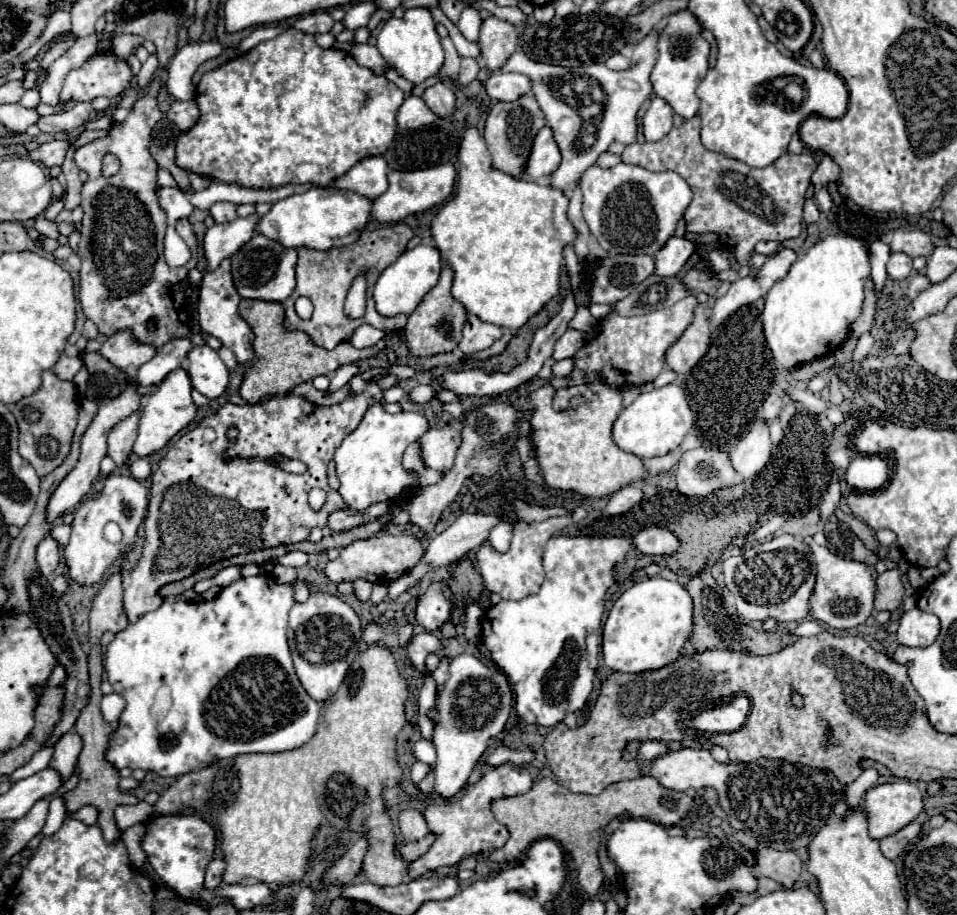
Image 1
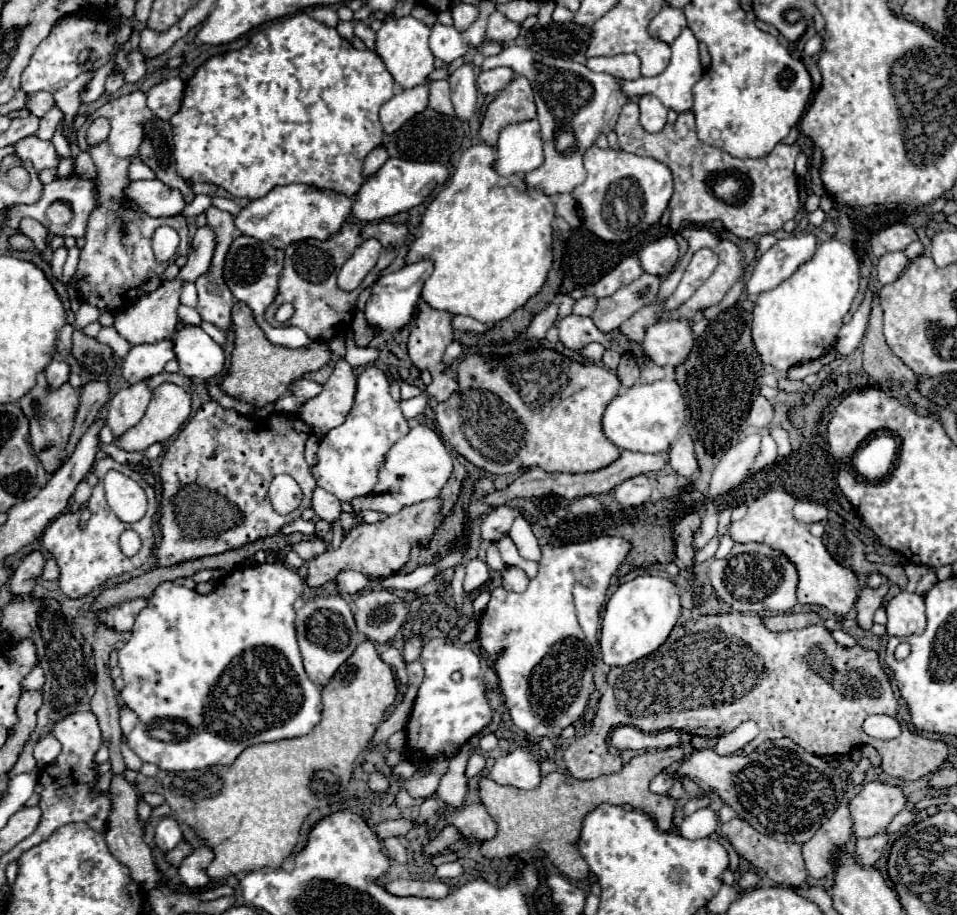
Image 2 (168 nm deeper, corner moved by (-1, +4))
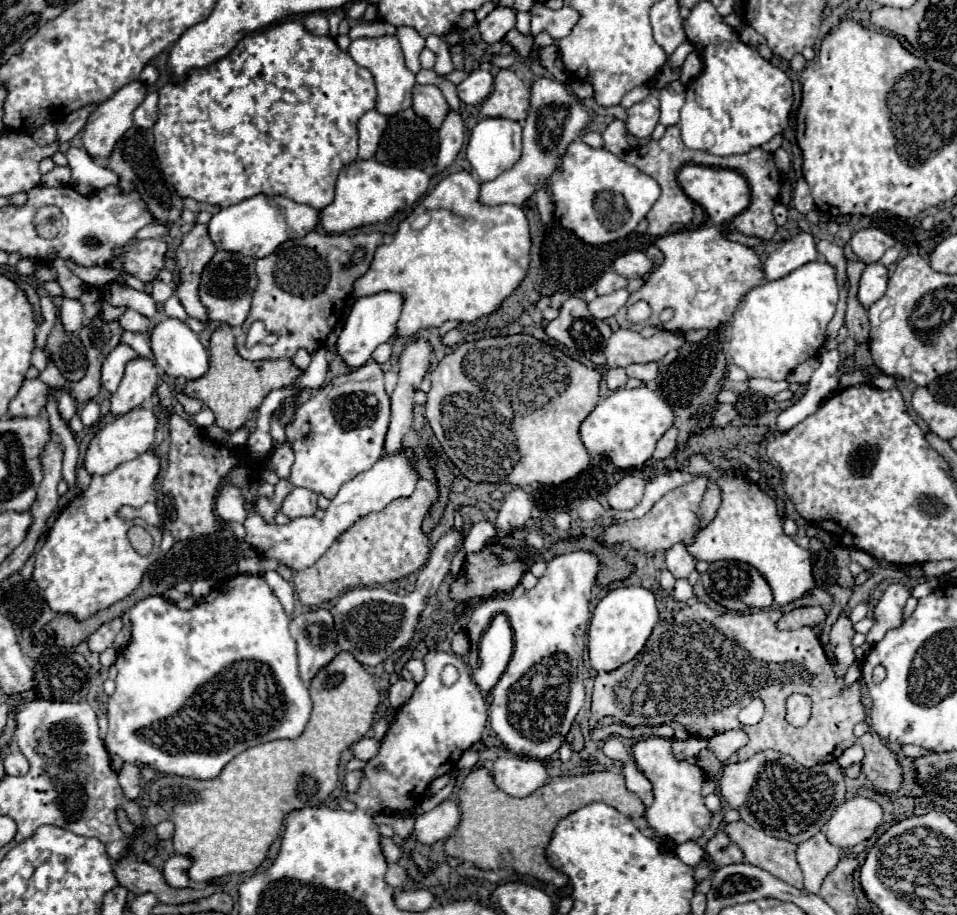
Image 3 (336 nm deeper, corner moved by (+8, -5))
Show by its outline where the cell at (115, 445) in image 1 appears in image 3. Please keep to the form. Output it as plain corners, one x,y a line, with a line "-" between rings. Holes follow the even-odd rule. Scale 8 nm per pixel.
136,358
128,362
120,388
110,398
110,414
122,416
132,408
142,406
148,398
152,398
156,384
158,384
158,370
150,360

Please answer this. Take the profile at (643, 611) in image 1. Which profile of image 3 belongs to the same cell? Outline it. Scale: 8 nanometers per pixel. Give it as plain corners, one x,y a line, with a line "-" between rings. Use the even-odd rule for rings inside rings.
626,586
608,592
608,596
598,602
588,630
588,652
592,668
596,672
612,672
622,664
630,662
644,648
656,622
658,608
656,598
650,590
640,586

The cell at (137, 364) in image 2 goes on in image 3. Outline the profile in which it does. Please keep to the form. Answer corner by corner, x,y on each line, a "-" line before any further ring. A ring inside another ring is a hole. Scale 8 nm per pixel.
118,344
110,354
108,358
104,360
102,364
102,386
112,394
118,390
118,384
124,376
124,370
126,370
126,364
130,360
136,360
138,354
136,350
132,350
130,346
124,346
124,344

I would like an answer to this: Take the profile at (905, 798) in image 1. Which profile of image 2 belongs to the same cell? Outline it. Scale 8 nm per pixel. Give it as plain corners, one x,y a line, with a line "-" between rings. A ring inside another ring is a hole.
867,783
849,803
855,837
881,833
891,819
905,807
905,795
889,783

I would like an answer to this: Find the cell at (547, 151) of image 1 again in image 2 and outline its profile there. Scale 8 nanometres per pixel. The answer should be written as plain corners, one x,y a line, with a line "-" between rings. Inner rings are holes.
539,121
513,123
503,127
495,143
493,169
499,175
523,175
537,169
543,163
543,141
539,133

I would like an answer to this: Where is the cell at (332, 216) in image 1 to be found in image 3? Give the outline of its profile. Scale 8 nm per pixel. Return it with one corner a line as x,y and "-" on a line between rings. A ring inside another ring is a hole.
260,194
252,196
252,200
244,200
240,204
222,208
208,222
208,232
218,250
240,252
252,258
264,258
272,254
286,240
296,240
316,230
318,224
320,224
320,210
308,204
298,204
286,196

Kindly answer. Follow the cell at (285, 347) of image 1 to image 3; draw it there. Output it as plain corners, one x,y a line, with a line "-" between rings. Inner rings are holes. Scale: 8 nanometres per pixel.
222,324
218,330
214,330
210,340
210,370
202,378
186,382
184,392
192,398
202,400
204,406
214,412
216,424
228,434
234,434
256,414
268,392
290,386
300,374
302,370
292,360
244,360
236,350
236,338
232,328
228,324

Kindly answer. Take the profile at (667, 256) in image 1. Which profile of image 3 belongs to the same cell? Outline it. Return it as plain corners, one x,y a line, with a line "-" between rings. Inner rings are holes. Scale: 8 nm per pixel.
628,252
614,260
614,272
624,278
638,278
652,272
652,260
644,252

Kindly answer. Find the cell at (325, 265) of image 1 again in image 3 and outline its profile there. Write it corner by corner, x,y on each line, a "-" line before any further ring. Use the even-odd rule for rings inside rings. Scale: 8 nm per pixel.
310,232
304,238
284,242
276,252
266,258
256,260
258,288
252,298
252,308
242,324
242,334
236,338
236,348
246,360
266,360
266,358
292,358
296,350
304,348
310,354
324,346
328,334
334,330
336,322
342,316
342,310
350,298
354,282
364,276
374,260
374,252
384,244
384,234
318,234
-
364,246
366,258
362,264
348,270
342,268
352,256
352,252
-
262,320
268,332
278,334
274,346
254,344
246,348
246,332
252,322

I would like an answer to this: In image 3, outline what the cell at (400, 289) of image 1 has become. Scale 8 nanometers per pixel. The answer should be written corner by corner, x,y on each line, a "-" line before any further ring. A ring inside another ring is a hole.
378,292
378,294
362,296
356,300
356,304
352,306
352,310
344,322
344,328
338,336
338,342
336,342
338,354
350,368
358,368
358,366
366,364
370,354
380,344
388,342
396,334
396,322
400,318
402,304
404,304
404,296
398,292

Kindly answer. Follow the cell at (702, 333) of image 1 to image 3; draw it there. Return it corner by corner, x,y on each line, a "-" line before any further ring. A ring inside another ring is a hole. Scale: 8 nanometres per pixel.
620,328
612,334
604,350
606,366
626,368
630,364
650,364
650,362
660,364
670,350
676,350
682,344
684,344
682,334
658,332
650,338
644,338
640,336
640,332

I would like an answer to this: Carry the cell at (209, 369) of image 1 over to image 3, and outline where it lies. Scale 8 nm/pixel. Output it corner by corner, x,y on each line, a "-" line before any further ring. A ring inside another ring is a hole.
164,318
156,324
156,328
150,332
150,346
154,352
154,360
160,372
164,372
170,378
178,378
178,380
198,380
202,378
208,368
210,368
210,360
208,360
208,352
206,348
200,344
198,336
180,320
176,318

